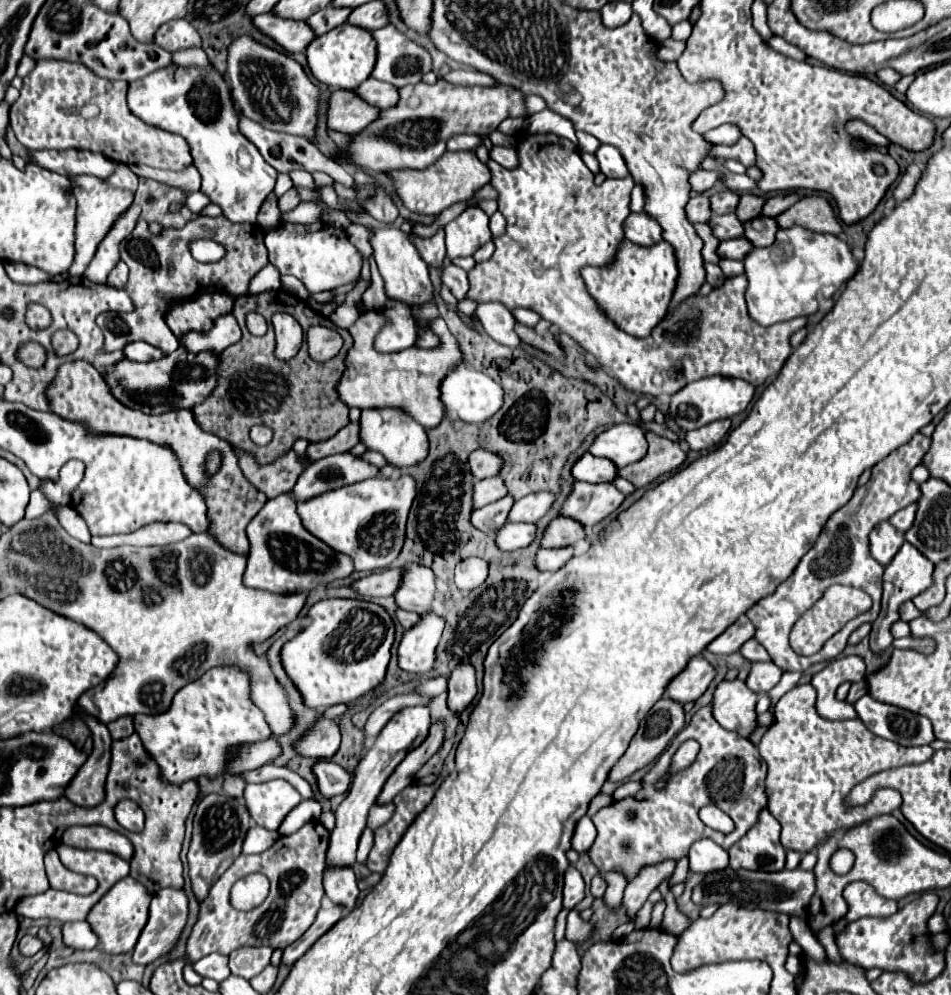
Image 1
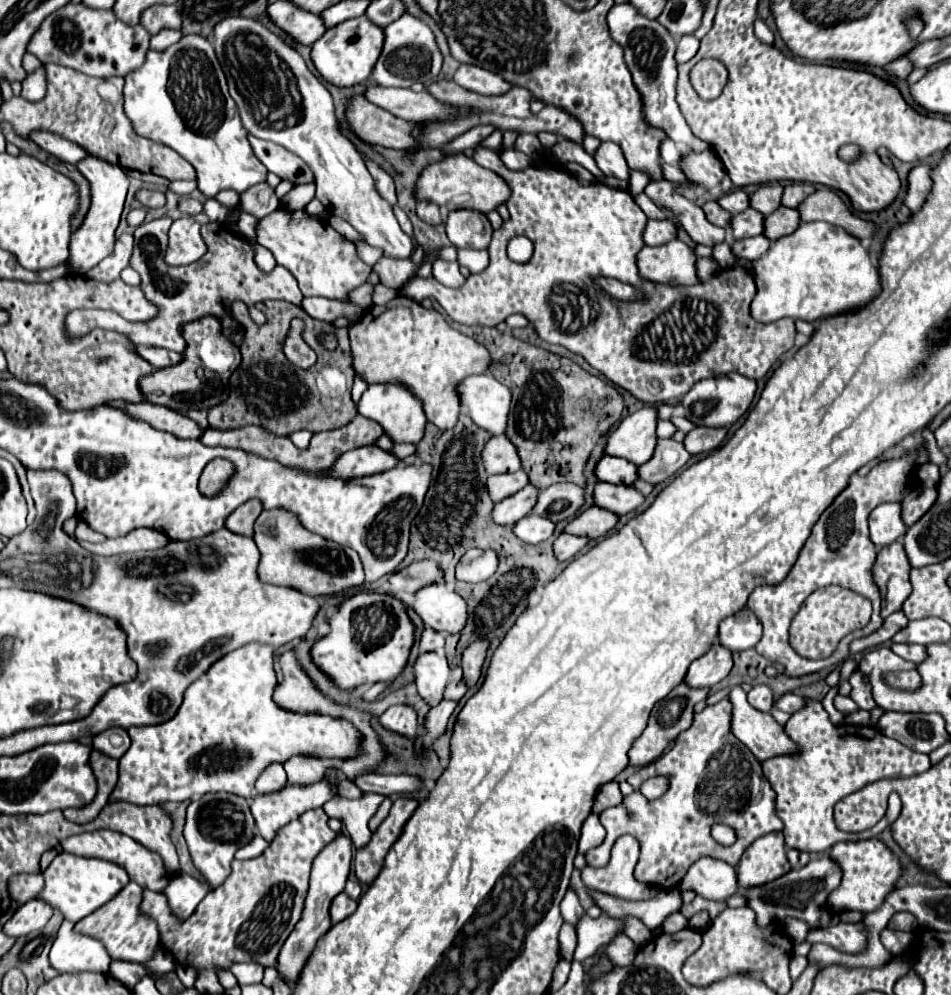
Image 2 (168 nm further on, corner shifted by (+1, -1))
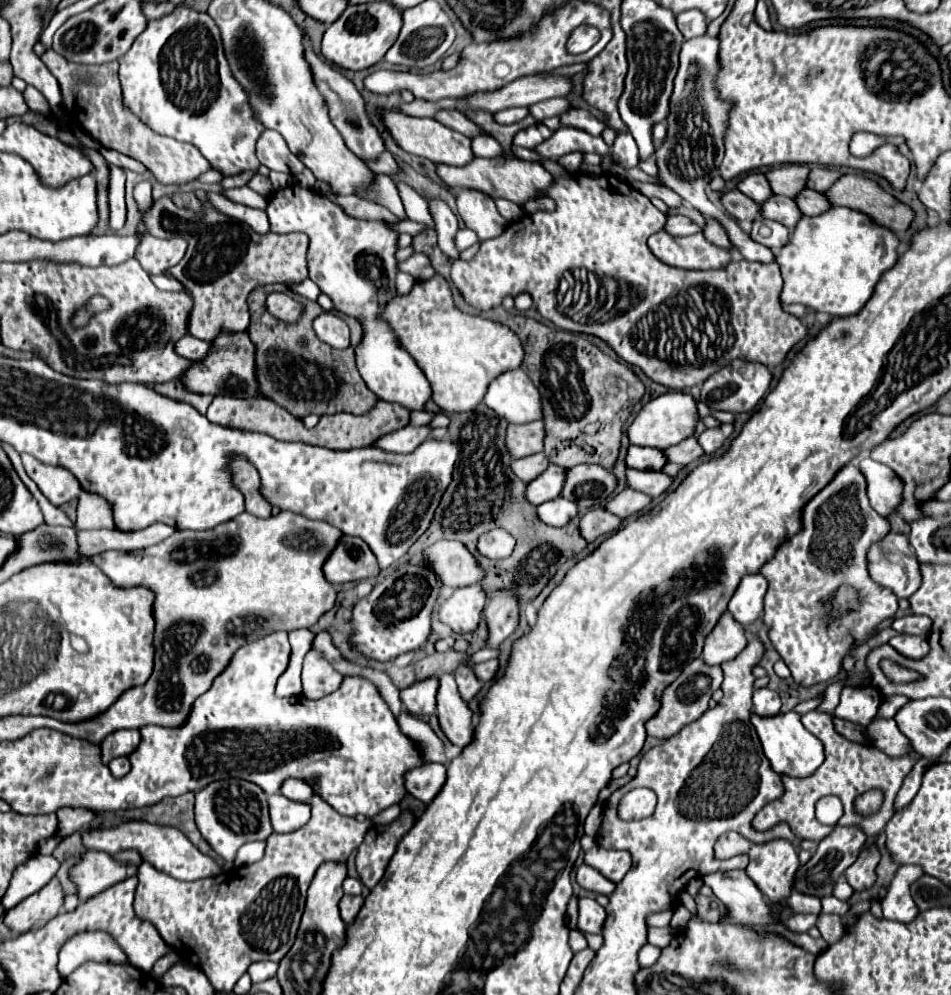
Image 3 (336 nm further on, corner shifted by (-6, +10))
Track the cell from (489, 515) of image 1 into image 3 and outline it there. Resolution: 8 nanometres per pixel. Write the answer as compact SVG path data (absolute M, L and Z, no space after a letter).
M551 464L541 476L537 476L537 480L529 482L527 500L535 506L553 500L561 494L563 484L565 484L565 468Z

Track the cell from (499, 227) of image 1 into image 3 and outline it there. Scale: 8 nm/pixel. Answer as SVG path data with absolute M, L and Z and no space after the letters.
M497 198L497 200L495 200L495 204L497 204L497 210L499 210L499 214L501 214L505 220L509 220L509 222L515 222L515 220L519 220L519 216L523 214L523 210L521 210L517 204L509 202L509 200Z

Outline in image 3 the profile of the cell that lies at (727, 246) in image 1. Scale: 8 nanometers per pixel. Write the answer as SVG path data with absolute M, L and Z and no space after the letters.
M761 218L761 220L755 220L753 222L753 230L751 230L751 238L767 248L771 248L773 252L781 250L787 240L789 240L789 230L779 224L779 222L773 222L773 220L767 220L767 218Z

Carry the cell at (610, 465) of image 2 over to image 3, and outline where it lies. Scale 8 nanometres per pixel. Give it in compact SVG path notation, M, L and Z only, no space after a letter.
M631 446L627 454L627 466L629 468L641 468L641 470L661 470L667 464L667 456L659 448L641 448Z

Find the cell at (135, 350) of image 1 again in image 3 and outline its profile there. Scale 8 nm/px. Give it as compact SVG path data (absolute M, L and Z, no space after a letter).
M185 336L185 338L181 338L181 340L177 342L175 348L177 348L177 354L179 354L179 356L185 356L185 358L197 362L197 360L203 360L203 358L207 356L211 344L205 342L205 340L199 340L199 338L195 338L195 336Z

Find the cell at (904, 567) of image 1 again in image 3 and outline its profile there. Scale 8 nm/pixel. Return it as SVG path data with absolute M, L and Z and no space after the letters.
M889 532L869 550L869 574L897 598L909 598L921 584L919 560L905 534Z

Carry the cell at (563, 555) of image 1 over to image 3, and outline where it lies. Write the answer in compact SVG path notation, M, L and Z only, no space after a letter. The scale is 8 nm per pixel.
M597 508L597 510L587 512L581 518L581 534L589 542L593 542L593 540L597 540L603 534L615 532L621 526L621 522L623 520L619 516L615 516L615 514L611 514L607 508Z

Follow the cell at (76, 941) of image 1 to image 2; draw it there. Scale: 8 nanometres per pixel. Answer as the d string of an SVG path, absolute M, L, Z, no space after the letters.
M64 921L56 941L50 949L50 963L60 973L78 973L78 971L98 971L106 973L110 965L110 955L96 939L76 933L70 921Z

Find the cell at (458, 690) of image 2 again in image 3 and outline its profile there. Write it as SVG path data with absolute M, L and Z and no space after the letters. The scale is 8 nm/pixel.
M487 660L487 662L481 662L481 664L475 664L475 672L477 672L477 678L481 682L493 680L497 670L499 670L499 660Z

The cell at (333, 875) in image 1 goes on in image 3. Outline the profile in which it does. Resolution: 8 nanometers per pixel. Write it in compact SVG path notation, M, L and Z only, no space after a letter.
M343 896L339 908L341 908L341 918L345 920L347 926L351 926L355 922L361 906L363 906L363 896Z

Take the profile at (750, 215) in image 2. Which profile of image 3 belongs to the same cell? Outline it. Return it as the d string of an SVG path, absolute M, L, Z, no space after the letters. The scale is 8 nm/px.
M771 196L763 206L761 206L761 216L777 220L785 224L787 228L795 228L795 224L803 218L801 210L797 208L793 198L787 196Z

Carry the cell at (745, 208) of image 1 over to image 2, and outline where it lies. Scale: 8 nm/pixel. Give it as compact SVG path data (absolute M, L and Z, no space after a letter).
M762 185L750 195L750 207L766 217L780 207L782 191L784 191L782 185Z

